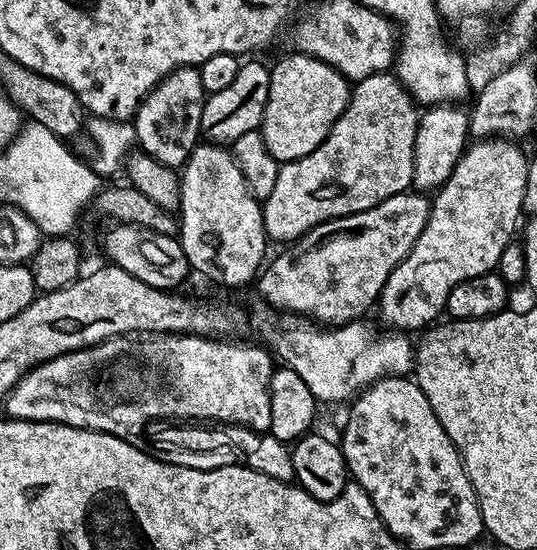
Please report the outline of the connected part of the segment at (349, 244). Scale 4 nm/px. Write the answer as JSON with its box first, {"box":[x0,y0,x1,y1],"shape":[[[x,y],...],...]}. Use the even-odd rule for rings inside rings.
{"box":[258,190,431,326],"shape":[[[409,190],[394,194],[394,198],[386,198],[386,202],[378,202],[378,206],[370,210],[327,220],[312,228],[291,246],[285,247],[288,249],[281,256],[276,256],[273,260],[271,257],[267,261],[266,267],[258,276],[260,292],[273,304],[269,304],[273,309],[284,314],[303,316],[321,326],[339,326],[361,319],[365,315],[363,312],[368,312],[371,308],[373,311],[380,299],[380,291],[386,286],[386,278],[390,278],[406,254],[410,254],[431,213],[431,199],[423,192]]]}

